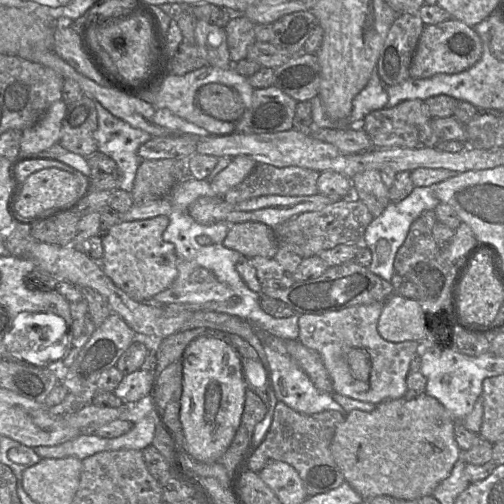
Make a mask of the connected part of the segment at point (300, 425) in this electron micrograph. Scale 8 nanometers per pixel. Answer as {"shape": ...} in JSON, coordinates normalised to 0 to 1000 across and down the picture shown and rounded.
{"shape":[[[552,796],[526,871],[494,909],[492,933],[512,940],[530,921],[560,915],[587,931],[611,984],[647,978],[673,966],[685,950],[659,907],[655,881],[669,843],[681,833],[679,817],[667,813],[601,821]]]}

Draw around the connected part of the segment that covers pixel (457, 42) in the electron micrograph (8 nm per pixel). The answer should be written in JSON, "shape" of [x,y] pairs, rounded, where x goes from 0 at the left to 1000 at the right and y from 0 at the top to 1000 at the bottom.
{"shape":[[[893,36],[861,50],[841,50],[812,133],[817,157],[851,155],[863,147],[903,147],[931,137],[956,111],[956,81],[944,62],[917,42]]]}

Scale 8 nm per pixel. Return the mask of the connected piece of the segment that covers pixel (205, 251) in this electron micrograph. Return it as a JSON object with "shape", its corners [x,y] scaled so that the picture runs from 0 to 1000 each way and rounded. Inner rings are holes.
{"shape":[[[437,312],[433,321],[409,357],[389,357],[367,351],[355,359],[337,381],[335,397],[341,417],[335,425],[335,446],[321,464],[323,476],[339,480],[349,496],[349,528],[353,548],[337,569],[310,583],[292,601],[327,605],[335,601],[385,601],[405,603],[409,615],[442,619],[494,637],[506,655],[530,657],[536,663],[562,673],[591,673],[591,631],[597,625],[581,625],[565,631],[548,631],[520,615],[514,595],[516,581],[494,573],[470,540],[466,526],[480,508],[468,496],[448,492],[442,484],[454,458],[456,442],[435,438],[417,446],[389,440],[373,423],[373,411],[397,391],[427,389],[417,369],[419,359],[458,321],[458,312]],[[407,466],[419,472],[419,484],[401,488],[391,482],[389,470]]]}

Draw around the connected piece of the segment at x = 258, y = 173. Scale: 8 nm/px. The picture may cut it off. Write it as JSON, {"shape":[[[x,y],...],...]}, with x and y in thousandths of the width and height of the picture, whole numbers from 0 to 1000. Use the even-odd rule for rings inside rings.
{"shape":[[[510,323],[500,341],[476,365],[452,377],[440,393],[450,403],[470,405],[530,387],[625,387],[631,385],[633,349],[631,339],[589,329],[550,333]]]}

